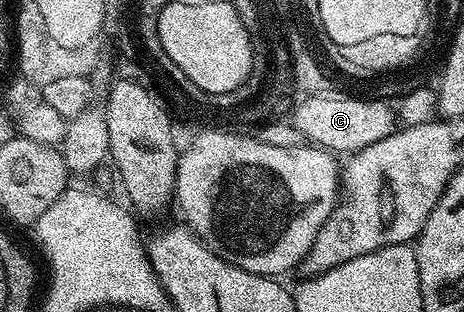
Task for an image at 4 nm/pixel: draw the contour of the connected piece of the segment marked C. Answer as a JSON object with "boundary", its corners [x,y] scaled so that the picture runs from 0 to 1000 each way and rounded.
{"boundary":[[[698,292],[655,308],[634,340],[631,397],[638,429],[655,455],[685,465],[690,478],[724,497],[754,497],[795,471],[795,458],[813,458],[813,446],[830,446],[830,433],[851,423],[856,362],[845,340],[841,349],[825,324],[789,324],[778,304],[746,321],[728,295]]]}

